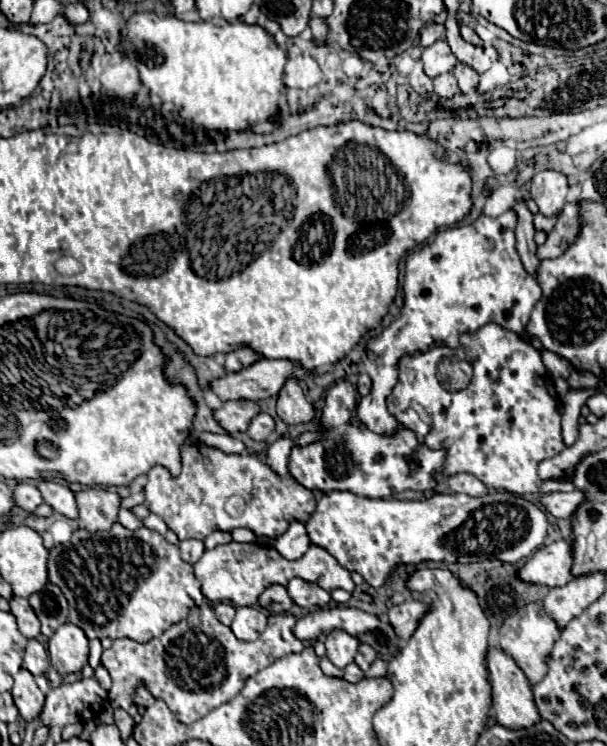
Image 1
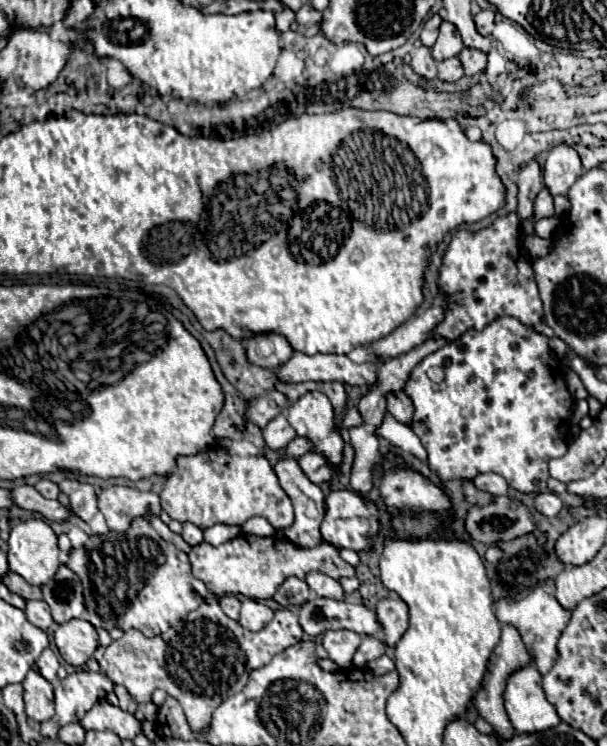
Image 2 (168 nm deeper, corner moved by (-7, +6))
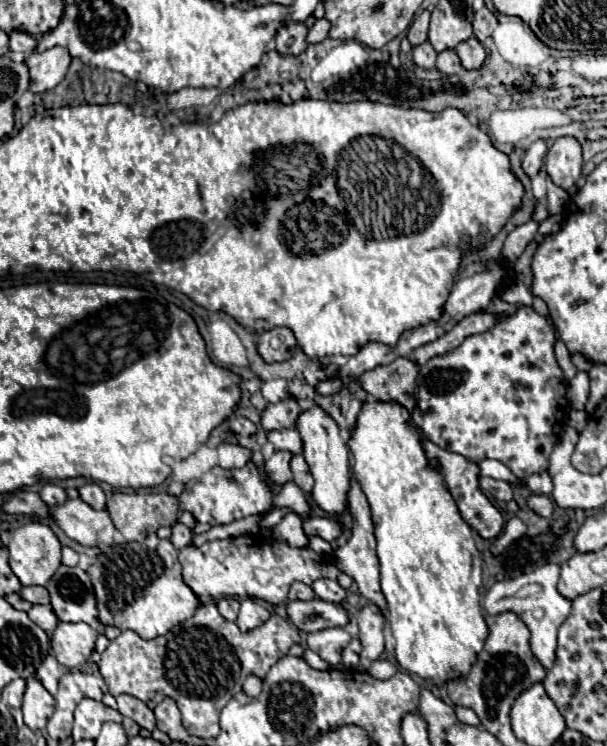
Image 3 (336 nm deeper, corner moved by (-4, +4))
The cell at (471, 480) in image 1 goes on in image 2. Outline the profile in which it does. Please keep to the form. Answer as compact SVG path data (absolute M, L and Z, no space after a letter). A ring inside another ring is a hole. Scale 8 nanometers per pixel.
M488 472L488 474L478 474L472 484L478 488L478 490L484 490L484 492L490 492L492 496L498 496L498 494L506 494L508 490L508 484L502 476L494 474L494 472Z

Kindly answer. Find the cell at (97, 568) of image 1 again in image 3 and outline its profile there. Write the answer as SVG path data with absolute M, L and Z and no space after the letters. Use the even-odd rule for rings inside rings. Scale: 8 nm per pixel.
M157 534L147 536L141 544L115 544L101 552L97 562L87 570L97 594L99 620L121 630L133 630L145 640L167 634L173 626L189 620L199 600L181 578L177 554L179 550L169 540L157 538Z

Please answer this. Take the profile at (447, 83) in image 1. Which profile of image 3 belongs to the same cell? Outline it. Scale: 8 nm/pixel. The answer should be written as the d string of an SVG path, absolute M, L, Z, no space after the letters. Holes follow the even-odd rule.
M443 50L443 52L437 54L437 70L443 72L445 76L459 74L463 70L463 66L461 66L459 56L455 54L455 50Z

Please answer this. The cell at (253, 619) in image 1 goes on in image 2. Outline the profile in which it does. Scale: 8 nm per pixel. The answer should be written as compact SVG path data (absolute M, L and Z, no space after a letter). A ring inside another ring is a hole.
M246 600L242 604L238 622L248 630L262 630L272 620L272 616L274 616L274 612L268 606L264 606L256 600Z

